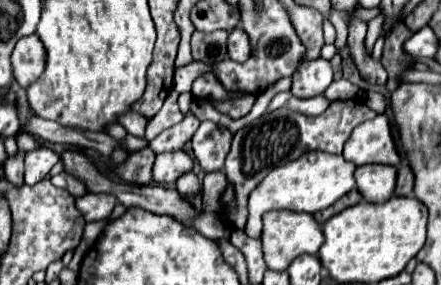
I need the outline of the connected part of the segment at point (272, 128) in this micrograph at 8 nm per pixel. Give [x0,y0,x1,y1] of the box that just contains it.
[224,99,376,229]

